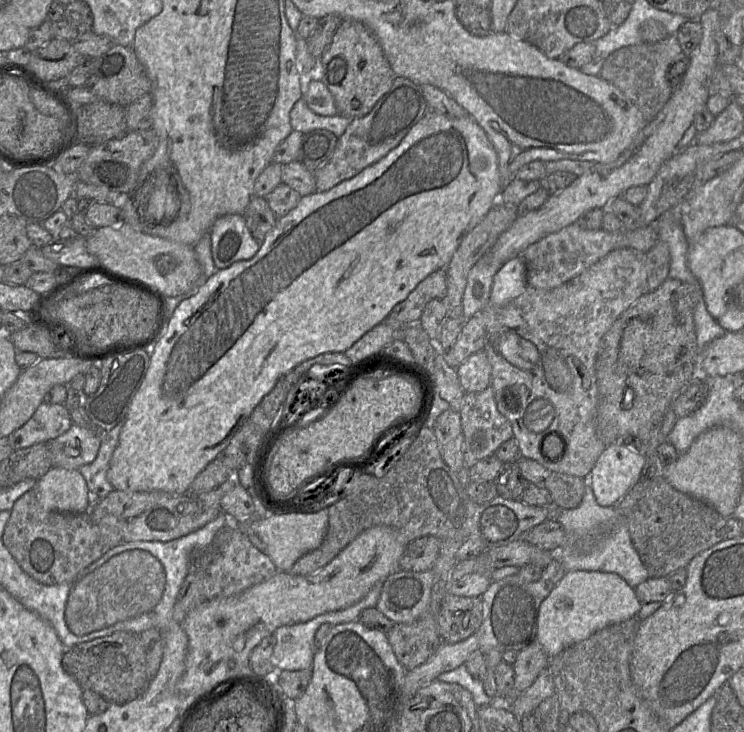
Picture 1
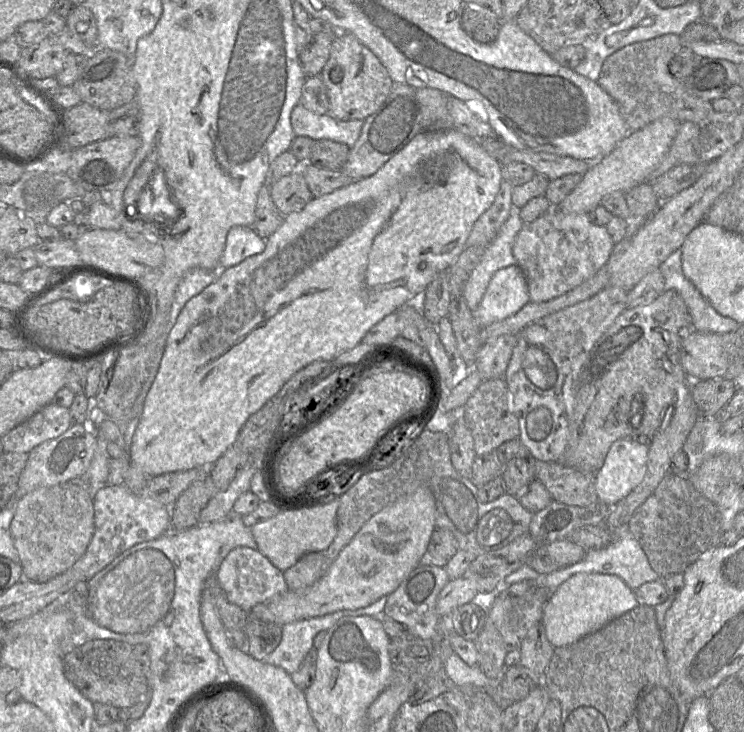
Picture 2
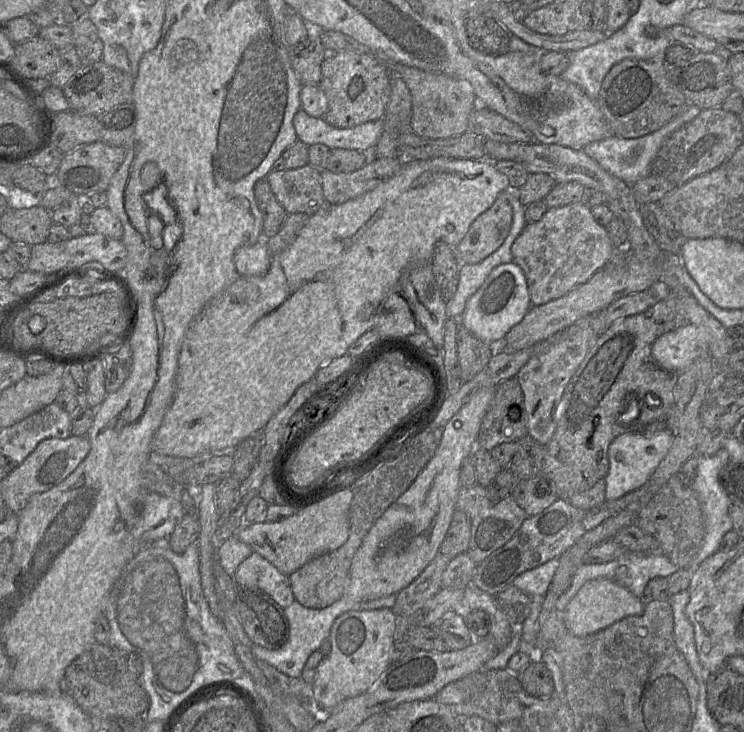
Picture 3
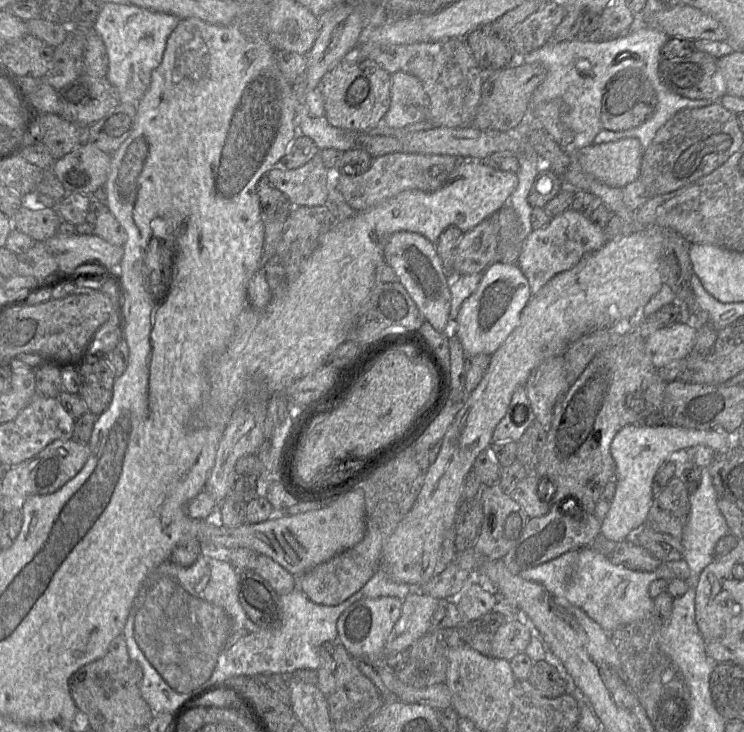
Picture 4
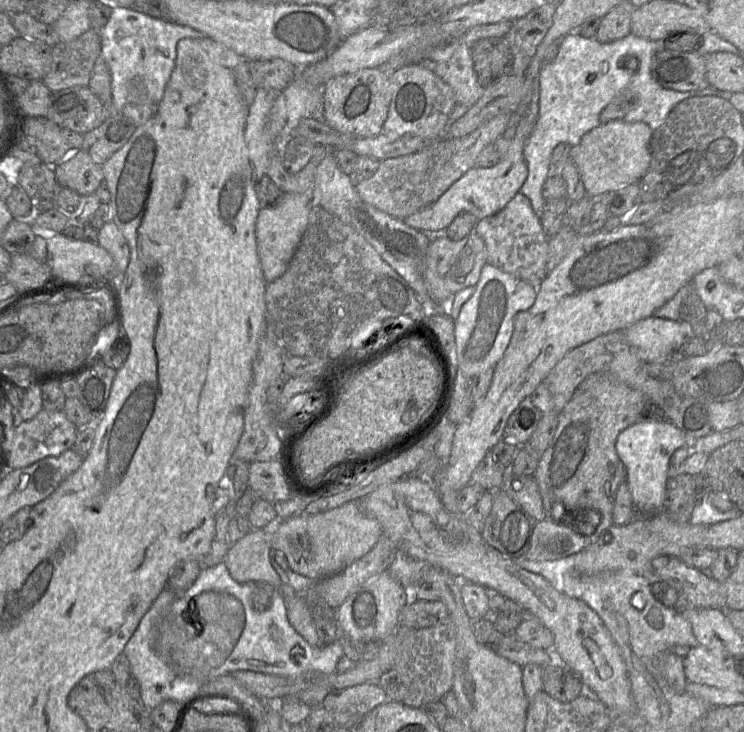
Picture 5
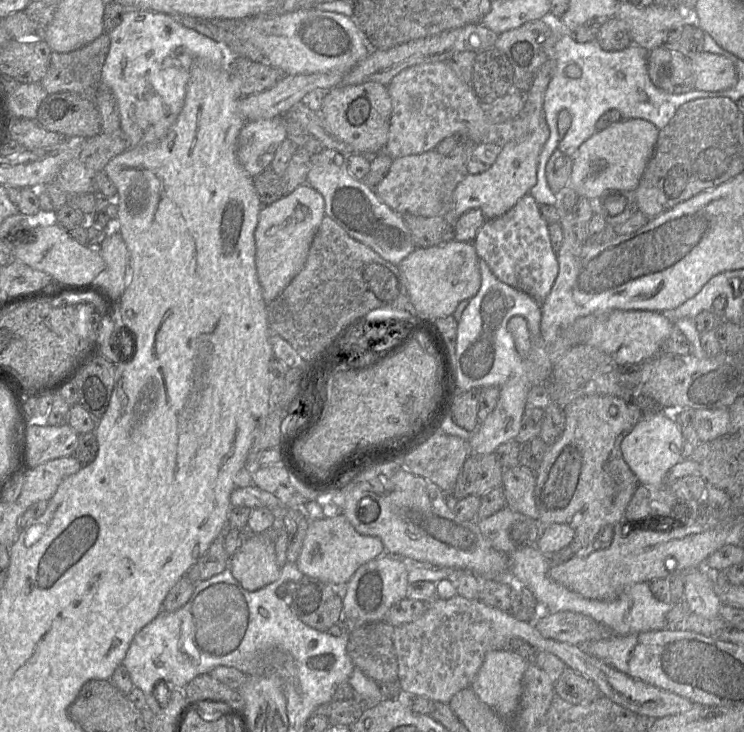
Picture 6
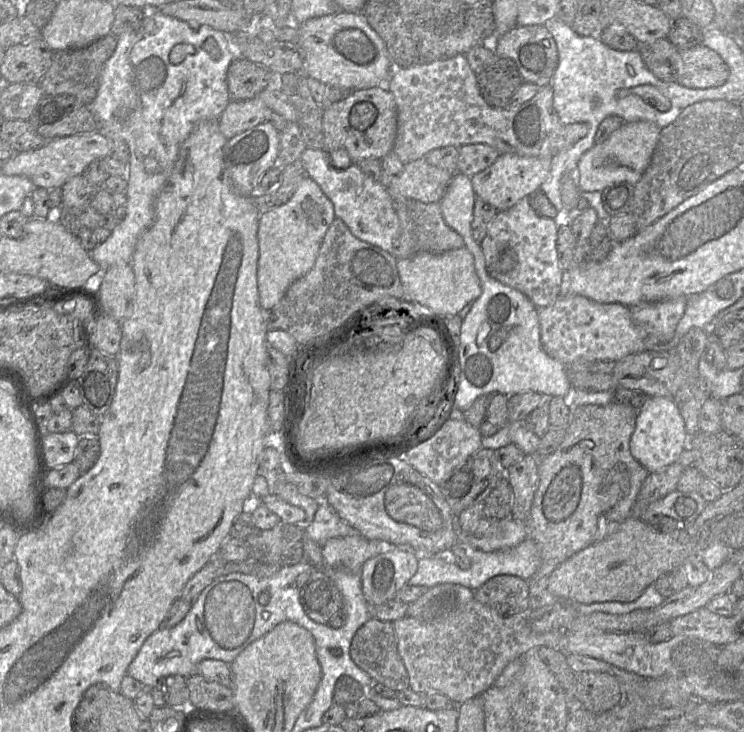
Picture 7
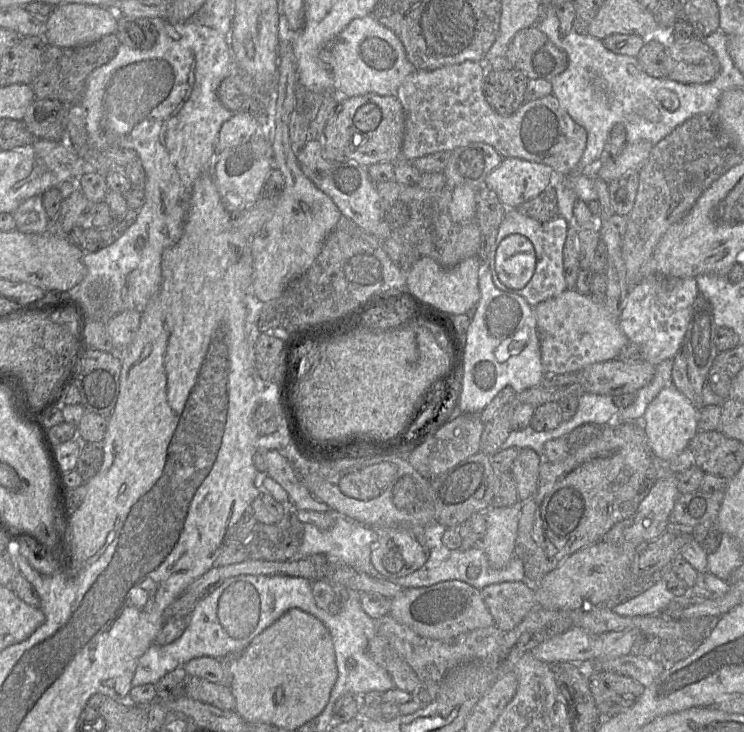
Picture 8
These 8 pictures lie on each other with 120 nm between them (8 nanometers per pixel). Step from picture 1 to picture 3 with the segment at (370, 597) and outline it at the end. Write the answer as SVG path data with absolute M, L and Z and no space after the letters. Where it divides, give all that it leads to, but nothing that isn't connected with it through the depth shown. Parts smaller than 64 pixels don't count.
M389 595L375 600L354 600L343 596L332 605L322 609L304 607L299 602L294 602L284 609L289 623L289 638L287 642L277 650L269 650L259 645L252 644L251 652L256 659L263 660L283 674L298 678L301 677L303 668L309 656L319 650L322 642L329 639L330 630L334 621L342 614L352 610L375 610L382 608L392 609L396 601L396 595Z

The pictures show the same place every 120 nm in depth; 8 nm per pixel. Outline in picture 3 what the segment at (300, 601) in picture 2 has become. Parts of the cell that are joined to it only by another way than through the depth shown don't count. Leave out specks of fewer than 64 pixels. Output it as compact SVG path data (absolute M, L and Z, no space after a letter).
M495 386L481 388L444 426L441 442L432 459L418 474L414 482L383 515L374 523L359 549L355 553L351 568L350 582L345 597L354 600L375 600L389 595L397 595L414 581L439 553L440 546L456 511L463 461L477 447L477 437L481 422L495 395Z

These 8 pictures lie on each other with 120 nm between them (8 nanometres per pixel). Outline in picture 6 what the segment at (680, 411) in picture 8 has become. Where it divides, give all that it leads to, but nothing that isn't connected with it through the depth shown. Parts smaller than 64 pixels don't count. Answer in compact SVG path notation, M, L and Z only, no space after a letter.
M658 412L639 420L621 442L621 451L640 485L660 488L663 487L663 480L669 469L683 460L683 434L671 414Z

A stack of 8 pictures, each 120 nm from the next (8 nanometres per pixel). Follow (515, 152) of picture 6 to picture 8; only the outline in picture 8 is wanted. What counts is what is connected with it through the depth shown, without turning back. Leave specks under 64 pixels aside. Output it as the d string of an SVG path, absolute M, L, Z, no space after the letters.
M506 157L490 172L484 186L495 191L508 209L517 208L544 191L553 173L557 172L549 165Z

